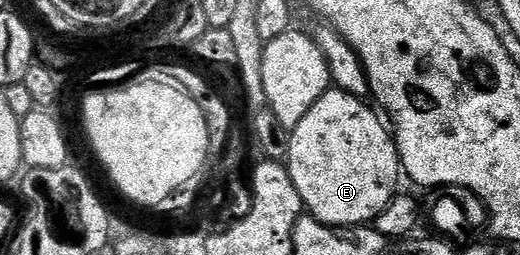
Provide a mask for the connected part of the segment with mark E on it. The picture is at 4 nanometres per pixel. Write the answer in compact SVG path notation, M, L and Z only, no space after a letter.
M327 90L289 133L290 177L305 211L332 228L369 225L396 195L398 148L383 117L366 103L346 92Z

